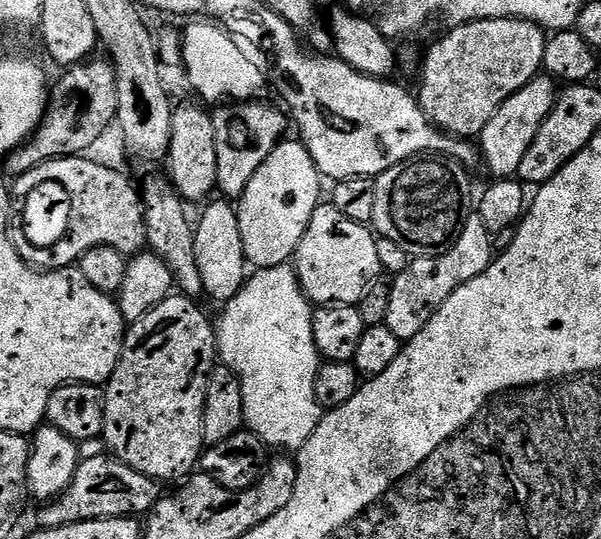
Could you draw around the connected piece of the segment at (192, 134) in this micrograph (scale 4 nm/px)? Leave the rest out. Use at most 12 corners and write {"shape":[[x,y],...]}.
{"shape":[[173,109],[166,159],[188,204],[211,199],[218,152],[211,113]]}

